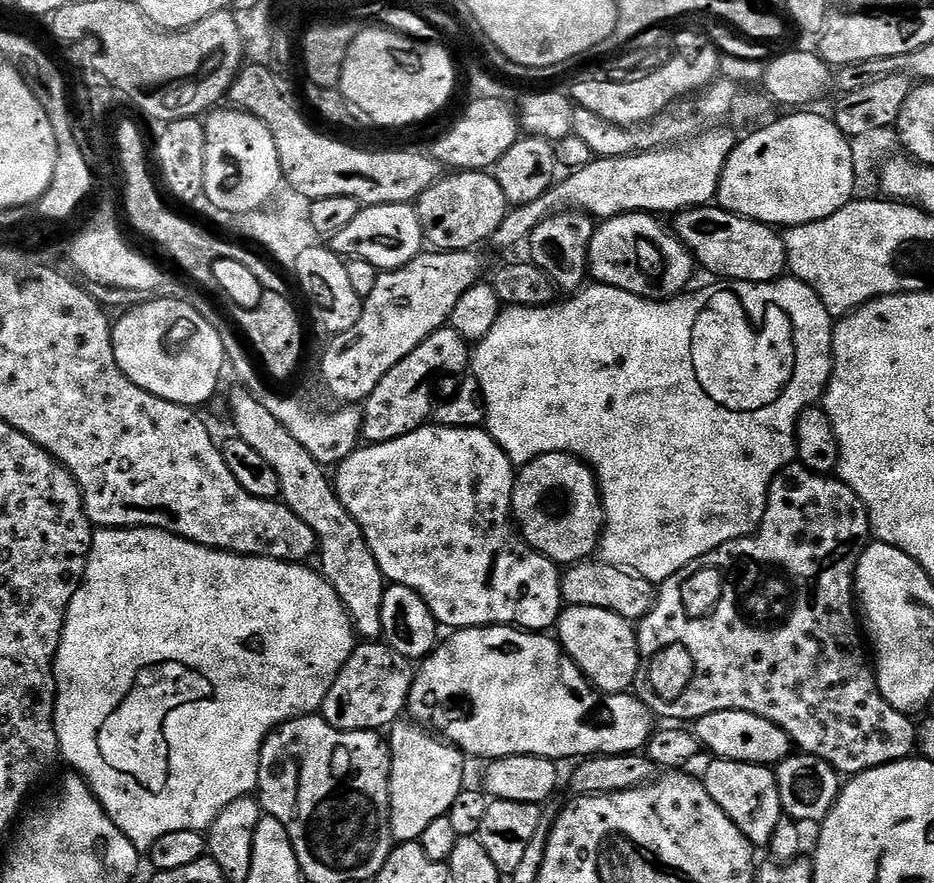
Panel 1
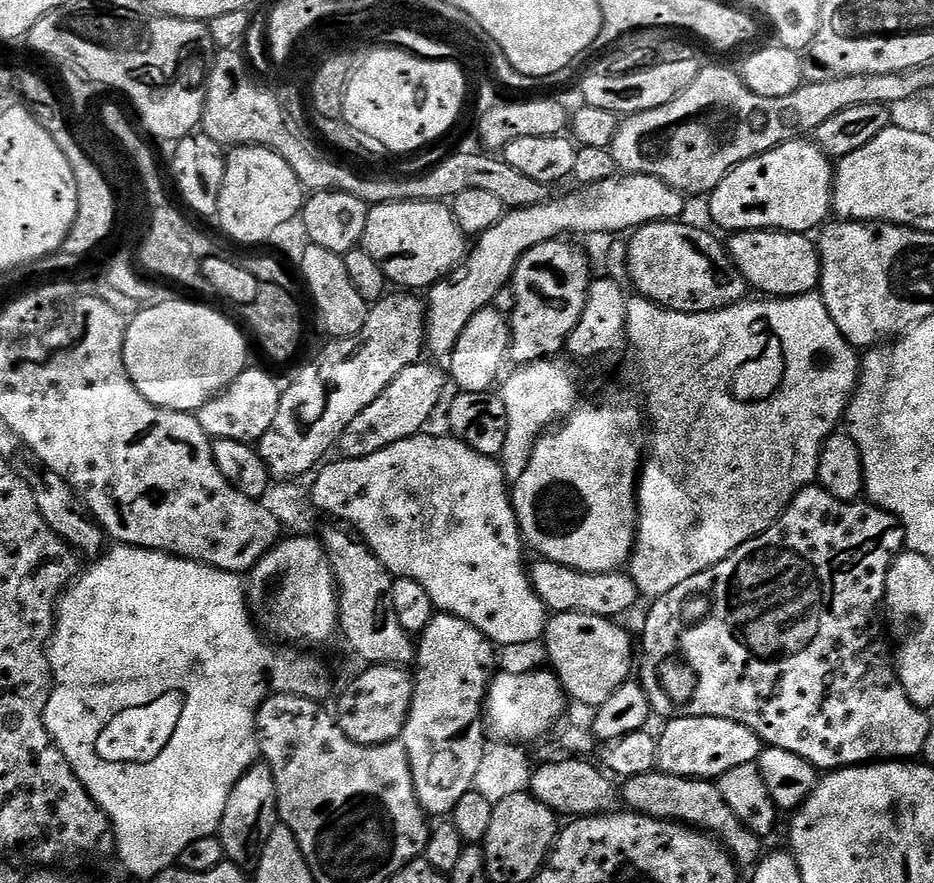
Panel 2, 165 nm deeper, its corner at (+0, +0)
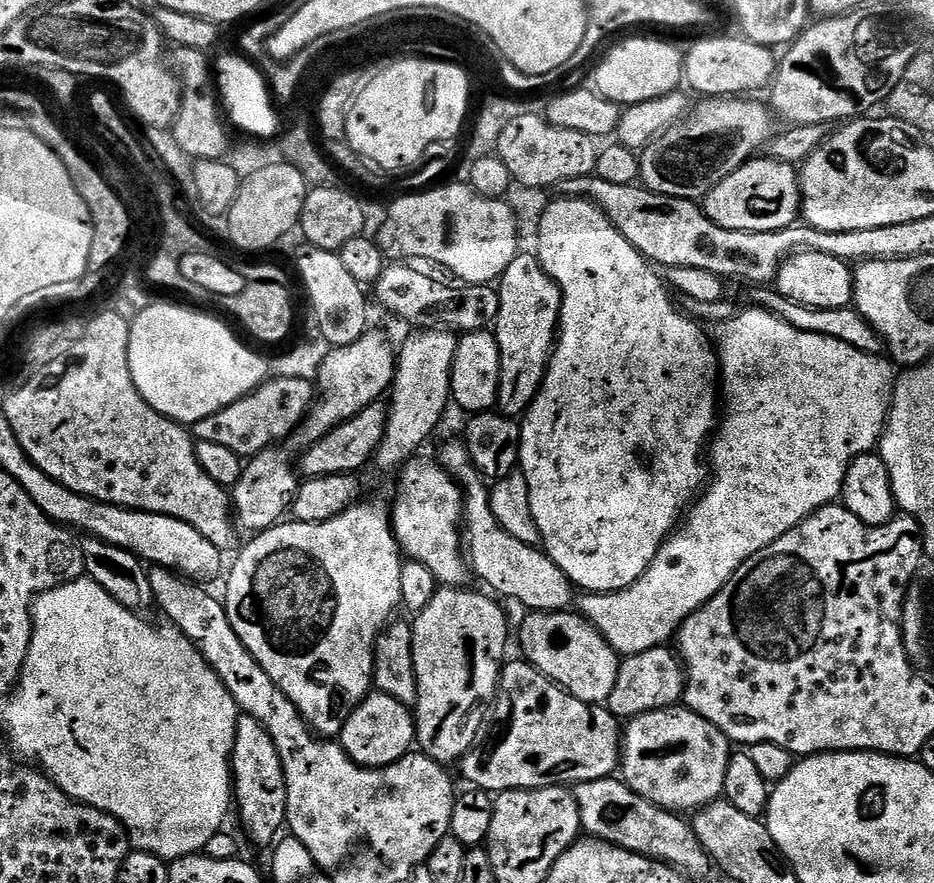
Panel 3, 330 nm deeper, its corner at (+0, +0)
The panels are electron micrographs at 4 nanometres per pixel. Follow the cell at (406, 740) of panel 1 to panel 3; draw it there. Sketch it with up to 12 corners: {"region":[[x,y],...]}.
{"region":[[437,587],[411,621],[416,744],[481,739],[508,648],[501,601]]}

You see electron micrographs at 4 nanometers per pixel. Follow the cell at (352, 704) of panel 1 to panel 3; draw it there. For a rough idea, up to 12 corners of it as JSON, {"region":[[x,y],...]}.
{"region":[[375,690],[338,737],[363,768],[385,768],[416,744],[413,709]]}

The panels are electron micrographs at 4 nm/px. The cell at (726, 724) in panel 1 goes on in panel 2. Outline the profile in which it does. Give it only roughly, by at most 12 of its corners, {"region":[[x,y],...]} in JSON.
{"region":[[678,718],[656,768],[712,780],[756,764],[762,742],[730,718]]}

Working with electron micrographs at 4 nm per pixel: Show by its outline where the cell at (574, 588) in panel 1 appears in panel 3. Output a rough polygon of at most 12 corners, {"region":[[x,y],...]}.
{"region":[[467,444],[438,463],[464,494],[471,575],[524,610],[571,609],[574,586],[539,547],[510,538]]}

